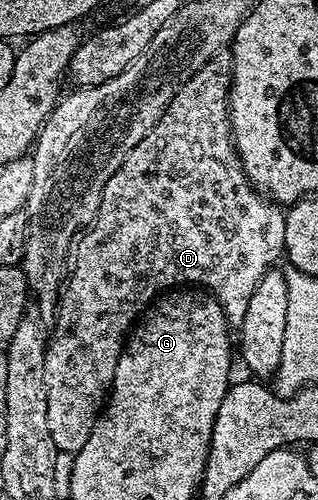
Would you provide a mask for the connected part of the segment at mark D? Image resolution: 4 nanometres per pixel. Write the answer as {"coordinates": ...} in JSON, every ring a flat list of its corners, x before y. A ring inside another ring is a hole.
{"coordinates":[[221,50,202,66,186,81,174,94,170,106,158,118,158,122,130,150,126,162,118,166,118,170,106,182,102,190,102,202,100,203,100,213,96,216,96,221,92,223,88,233,82,238,80,250,76,255,76,265,72,268,72,275,68,277,67,284,62,289,60,303,56,310,54,323,50,328,50,339,44,349,44,373,46,374,46,422,50,426,50,438,54,438,54,446,57,452,80,452,82,446,90,438,90,434,96,425,96,419,100,417,101,411,109,395,114,370,118,366,118,358,124,353,125,343,134,327,141,319,142,313,163,293,165,290,175,289,177,286,195,286,200,290,207,290,216,297,222,306,224,317,228,319,229,325,233,329,239,330,242,326,242,318,246,318,246,306,250,306,250,294,262,282,262,274,266,274,268,269,277,263,276,259,284,256,284,243,286,242,286,222,285,213,281,205,263,197,253,188,248,180,248,175,244,172,244,167,240,161,232,142,232,127,228,117,228,88,232,84,232,54,231,51]]}

